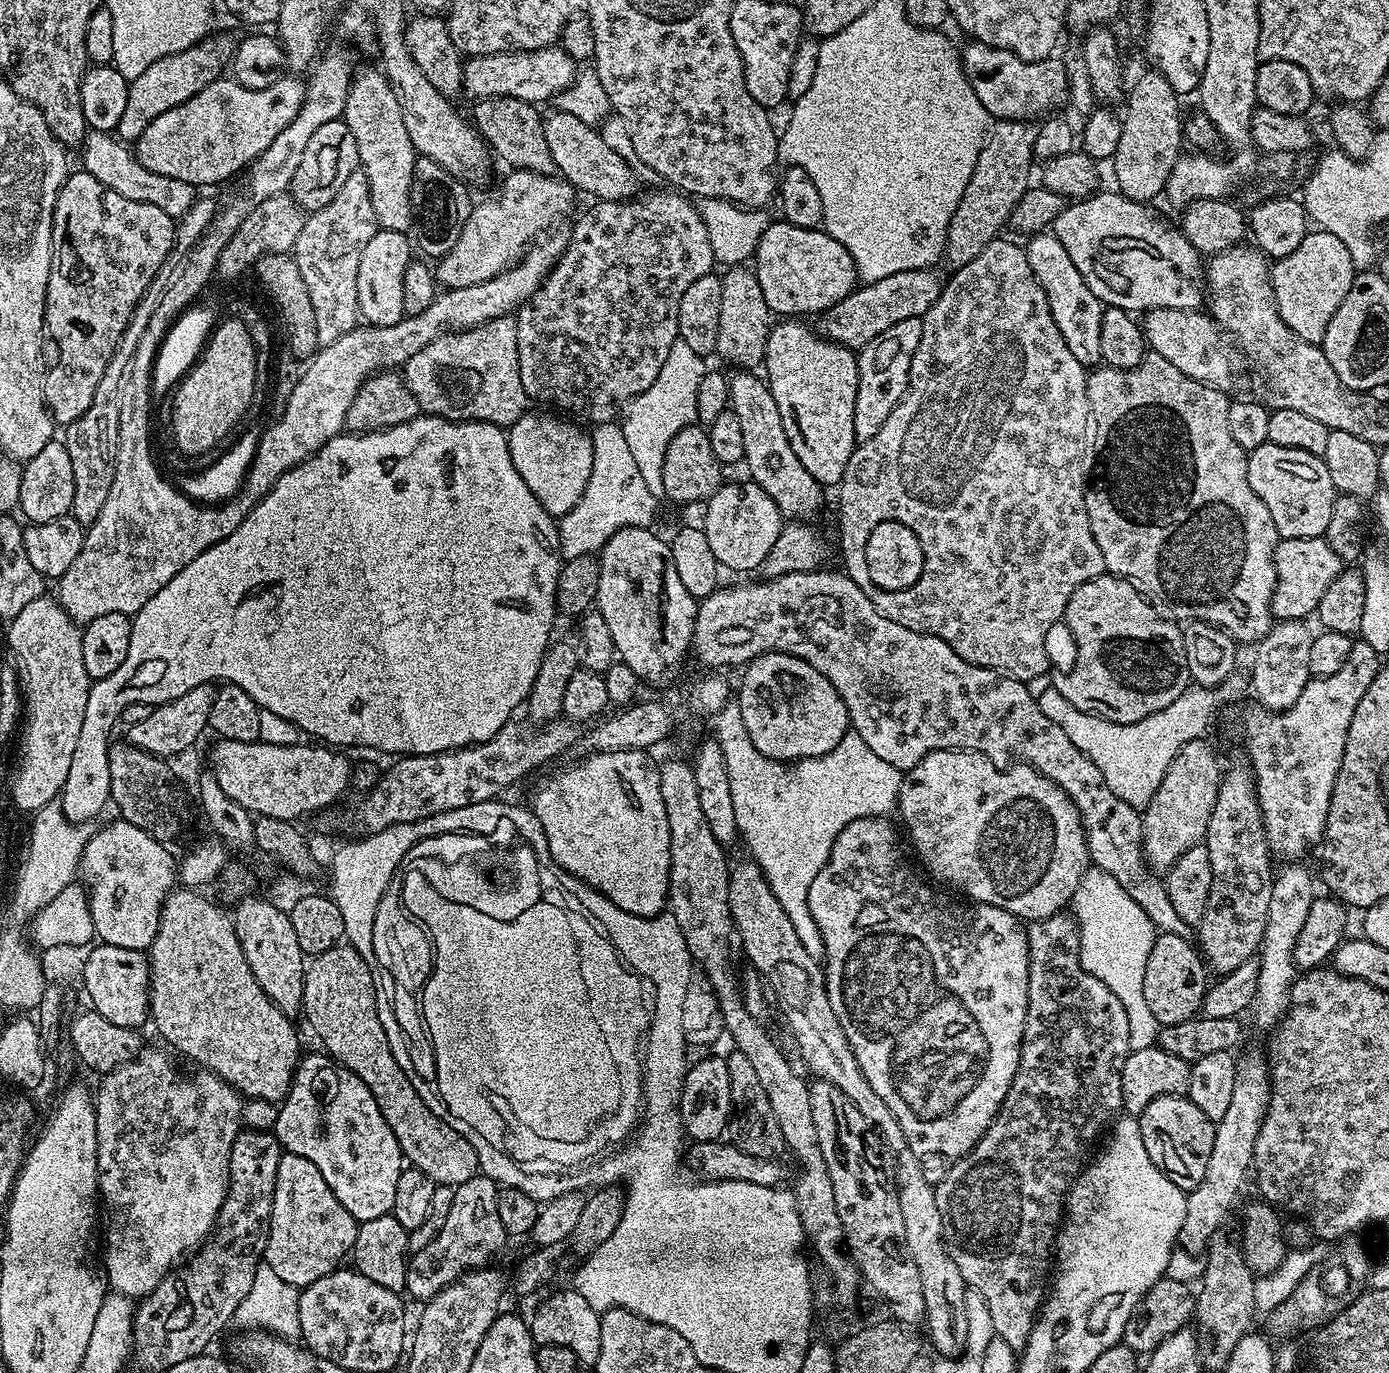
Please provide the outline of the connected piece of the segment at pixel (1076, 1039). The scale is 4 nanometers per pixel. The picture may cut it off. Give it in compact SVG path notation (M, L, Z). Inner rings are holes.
M1067 911L1055 912L1050 918L1031 921L1027 925L1028 949L1030 950L1030 970L1028 971L1028 1009L1026 1010L1026 1026L1024 1041L1020 1047L1020 1065L1014 1076L1014 1082L1002 1102L999 1113L988 1128L986 1134L976 1143L970 1152L959 1160L948 1171L946 1178L935 1185L938 1198L938 1210L942 1210L942 1226L944 1241L948 1247L950 1258L958 1265L964 1283L978 1290L982 1298L986 1298L986 1306L990 1309L990 1318L994 1322L995 1336L1002 1338L1017 1353L1023 1353L1028 1345L1032 1327L1036 1324L1037 1315L1046 1299L1046 1289L1050 1284L1050 1273L1054 1268L1053 1248L1058 1239L1058 1229L1066 1211L1070 1182L1080 1175L1089 1159L1088 1147L1092 1139L1100 1131L1107 1129L1121 1115L1122 1102L1122 1066L1126 1066L1126 1058L1132 1051L1132 1035L1130 1034L1130 1018L1126 1018L1126 1010L1122 1010L1122 1002L1118 1002L1114 990L1106 986L1106 982L1098 982L1094 974L1090 974L1080 961L1080 927L1075 916Z

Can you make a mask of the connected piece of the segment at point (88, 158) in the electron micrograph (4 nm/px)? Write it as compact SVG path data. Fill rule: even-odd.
M89 131L82 145L84 151L83 171L89 172L102 186L114 190L114 194L122 194L122 198L130 198L130 202L150 202L150 206L158 206L158 210L166 210L173 218L179 218L190 210L194 199L194 186L190 182L181 182L179 178L166 178L166 174L154 174L154 170L146 170L136 160L135 151L127 143L121 142L115 135L107 132Z

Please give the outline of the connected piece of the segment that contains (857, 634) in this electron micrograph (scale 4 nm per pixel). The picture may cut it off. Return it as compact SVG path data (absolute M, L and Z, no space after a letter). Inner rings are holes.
M824 571L786 574L776 580L760 578L757 579L757 584L740 584L737 588L727 588L727 586L717 588L716 591L699 601L696 610L691 655L696 656L697 662L705 664L708 668L724 668L727 664L747 666L754 657L767 652L785 652L791 656L802 658L807 664L814 666L814 670L818 670L818 674L822 674L827 678L834 686L834 690L838 690L838 694L846 702L851 731L858 733L862 738L862 742L866 742L866 746L870 746L870 750L874 750L874 754L878 754L878 758L883 758L885 762L890 762L890 766L901 770L918 766L918 762L922 762L922 758L926 758L926 754L931 752L950 752L953 750L980 752L1000 768L1007 768L1013 762L1022 758L1023 763L1035 768L1037 772L1054 781L1074 802L1074 806L1080 812L1080 820L1084 823L1084 835L1088 838L1089 861L1095 867L1106 870L1106 874L1114 874L1114 878L1118 878L1122 890L1126 890L1126 894L1130 894L1130 898L1134 898L1134 902L1138 902L1138 906L1142 906L1142 910L1146 910L1150 922L1157 930L1187 937L1190 926L1186 922L1182 922L1182 918L1178 918L1178 913L1174 911L1174 906L1170 902L1167 883L1161 877L1160 880L1156 877L1159 875L1153 871L1148 861L1144 859L1144 822L1141 813L1134 806L1122 802L1122 798L1118 798L1118 794L1114 794L1114 790L1110 790L1110 786L1106 786L1106 778L1102 778L1098 766L1094 766L1094 762L1090 762L1090 758L1086 758L1086 754L1082 754L1082 750L1078 750L1078 746L1074 746L1074 742L1070 742L1069 736L1062 731L1062 726L1054 726L1054 722L1050 722L1050 718L1046 718L1046 714L1042 714L1034 692L1028 689L1031 687L1025 681L1015 680L1013 676L997 672L994 668L983 668L977 664L966 662L966 658L954 654L954 650L950 650L950 646L946 646L946 642L942 638L927 636L921 632L910 630L906 626L898 626L898 622L883 616L874 606L874 602L870 602L870 598L866 598L864 591L843 571Z

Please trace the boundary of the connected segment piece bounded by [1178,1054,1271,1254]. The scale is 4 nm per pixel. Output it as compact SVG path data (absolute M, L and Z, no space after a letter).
M1256 1054L1248 1057L1246 1060L1241 1059L1239 1063L1236 1065L1236 1073L1234 1074L1234 1094L1230 1098L1230 1106L1226 1109L1226 1114L1222 1114L1222 1118L1220 1120L1215 1121L1216 1133L1214 1134L1214 1150L1210 1150L1210 1162L1206 1166L1206 1178L1202 1178L1202 1182L1198 1182L1198 1186L1194 1189L1191 1189L1187 1193L1188 1201L1186 1202L1186 1218L1182 1222L1182 1226L1180 1227L1180 1238L1179 1245L1188 1252L1193 1254L1200 1254L1205 1251L1208 1247L1208 1239L1211 1238L1215 1232L1221 1231L1225 1227L1224 1219L1228 1216L1228 1211L1232 1208L1232 1203L1236 1200L1236 1195L1240 1192L1240 1187L1244 1184L1244 1175L1249 1175L1251 1166L1252 1166L1252 1155L1254 1154L1254 1142L1258 1138L1258 1130L1262 1126L1262 1122L1264 1121L1264 1114L1268 1108L1268 1099L1271 1096L1271 1077L1268 1074L1268 1064L1267 1061L1260 1055L1260 1057Z

